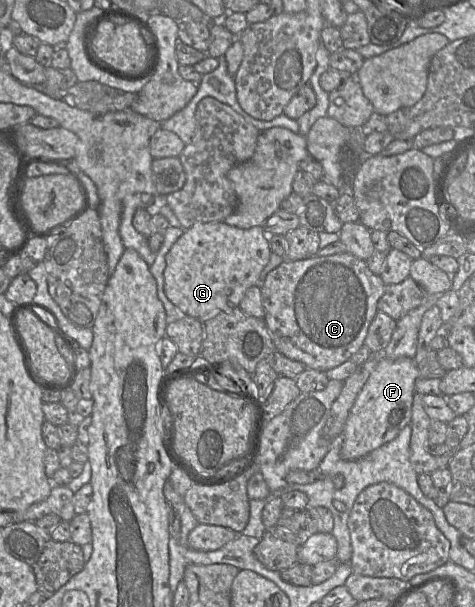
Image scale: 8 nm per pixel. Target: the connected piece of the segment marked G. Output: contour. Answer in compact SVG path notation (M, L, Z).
M224 222L196 223L166 254L164 293L185 315L203 323L215 313L239 310L247 289L259 283L270 255L269 236L262 226L241 229Z

